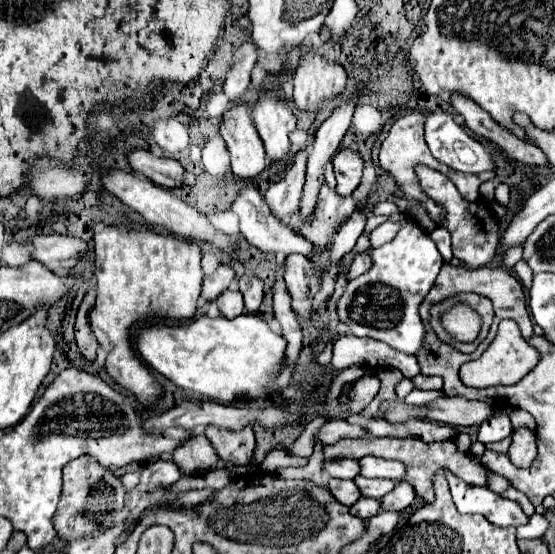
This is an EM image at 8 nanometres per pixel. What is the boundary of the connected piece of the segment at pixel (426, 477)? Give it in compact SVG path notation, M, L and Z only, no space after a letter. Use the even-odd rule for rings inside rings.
M363 436L355 440L341 440L337 444L325 446L325 460L337 460L337 458L353 458L357 460L359 456L379 456L385 460L399 460L405 464L405 474L403 480L409 482L415 488L415 494L423 498L425 502L433 502L435 494L431 488L431 474L439 468L449 468L457 478L461 478L467 484L473 486L487 486L487 470L483 464L477 464L471 460L469 454L463 454L457 450L455 440L441 440L441 442L423 442L419 438L373 438L373 436Z

